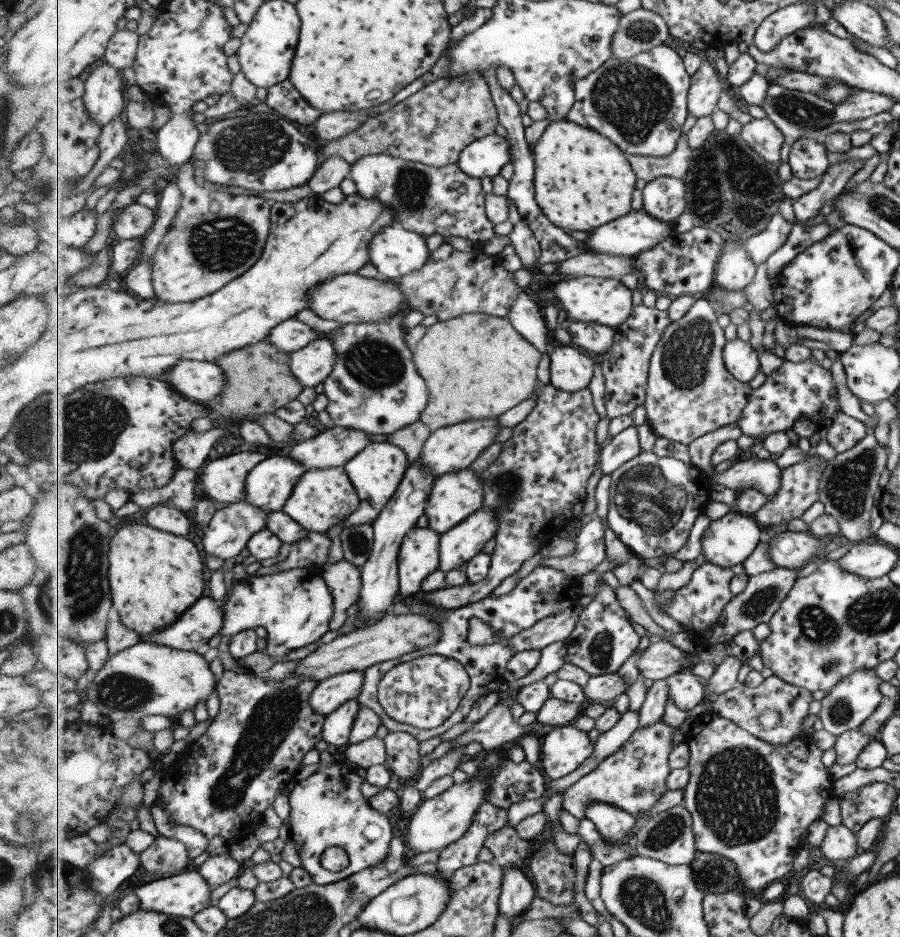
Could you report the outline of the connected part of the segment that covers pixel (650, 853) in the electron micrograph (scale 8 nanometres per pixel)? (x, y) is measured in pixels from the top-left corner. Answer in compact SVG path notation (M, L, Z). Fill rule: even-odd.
M685 804L651 817L639 828L634 842L641 857L651 857L670 865L691 865L698 851L693 817Z

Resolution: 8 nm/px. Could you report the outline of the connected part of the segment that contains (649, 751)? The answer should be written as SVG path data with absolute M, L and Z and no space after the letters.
M662 720L646 727L640 726L614 755L568 788L563 794L565 810L580 821L587 818L585 805L591 802L610 804L636 817L651 811L670 790L667 784L672 771L670 756L676 747L673 734L675 728Z

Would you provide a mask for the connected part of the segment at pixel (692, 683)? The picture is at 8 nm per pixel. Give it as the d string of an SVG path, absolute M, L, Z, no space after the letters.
M695 653L690 654L690 657L694 662L691 667L667 679L670 686L670 699L681 710L693 710L706 698L706 686L703 686L700 682L701 678L693 674L692 670L700 658Z

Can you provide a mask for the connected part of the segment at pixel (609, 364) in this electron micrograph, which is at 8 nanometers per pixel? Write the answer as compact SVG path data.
M637 305L634 314L616 328L615 342L610 352L601 356L599 363L605 376L605 408L607 416L632 415L646 402L648 378L653 353L662 339L665 329L672 323L668 311Z

